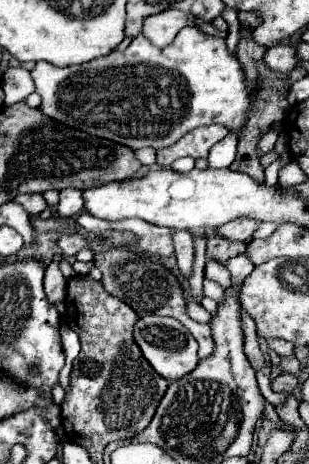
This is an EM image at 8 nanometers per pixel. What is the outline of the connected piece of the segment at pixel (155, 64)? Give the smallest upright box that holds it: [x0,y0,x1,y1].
[30,26,250,150]

